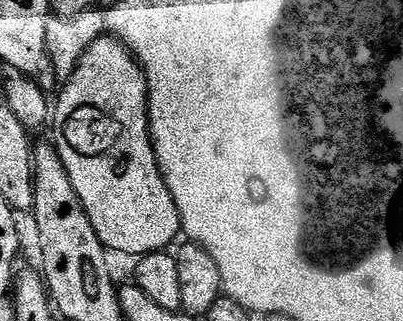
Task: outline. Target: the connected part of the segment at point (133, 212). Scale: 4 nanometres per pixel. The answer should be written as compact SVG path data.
M103 36L94 40L85 54L78 60L73 75L63 83L59 91L60 99L54 102L54 126L56 122L56 138L54 145L60 153L62 164L70 176L70 184L74 184L74 192L78 192L78 200L82 200L82 208L86 208L86 216L90 216L90 224L94 224L94 232L98 232L98 240L109 251L117 250L120 254L136 254L143 256L153 254L159 250L167 251L168 246L176 237L181 237L180 213L174 204L174 196L170 196L170 188L160 171L160 165L156 159L156 150L152 146L152 133L148 127L148 77L144 75L144 69L137 62L135 54L129 50L123 40L115 36Z

